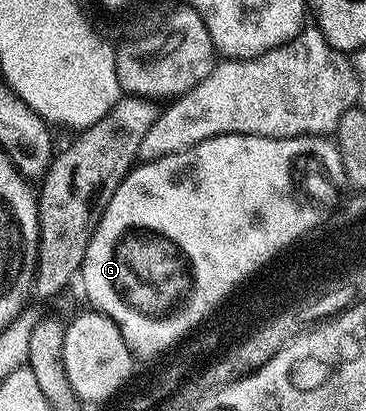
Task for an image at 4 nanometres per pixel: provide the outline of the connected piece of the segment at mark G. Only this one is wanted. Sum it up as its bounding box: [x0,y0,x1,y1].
[78,135,316,355]

